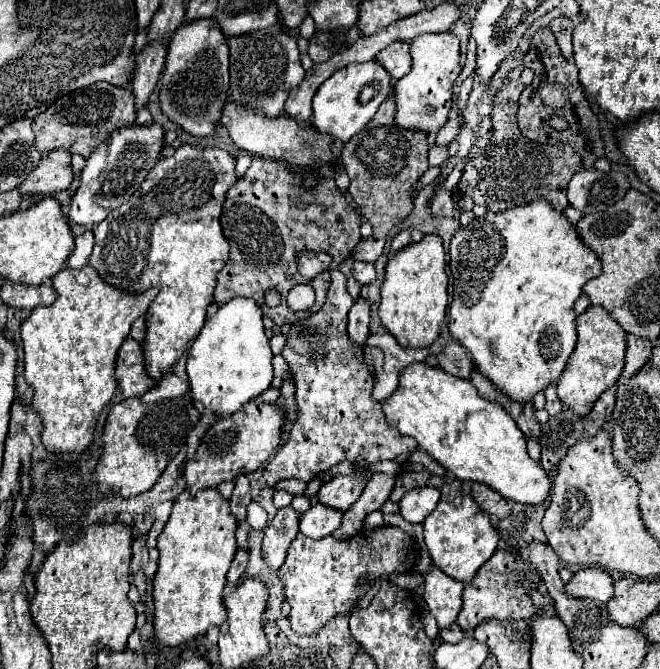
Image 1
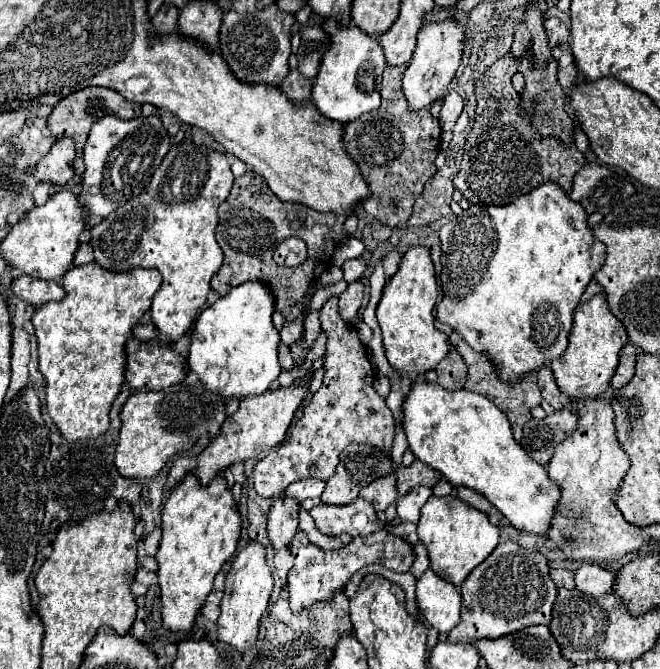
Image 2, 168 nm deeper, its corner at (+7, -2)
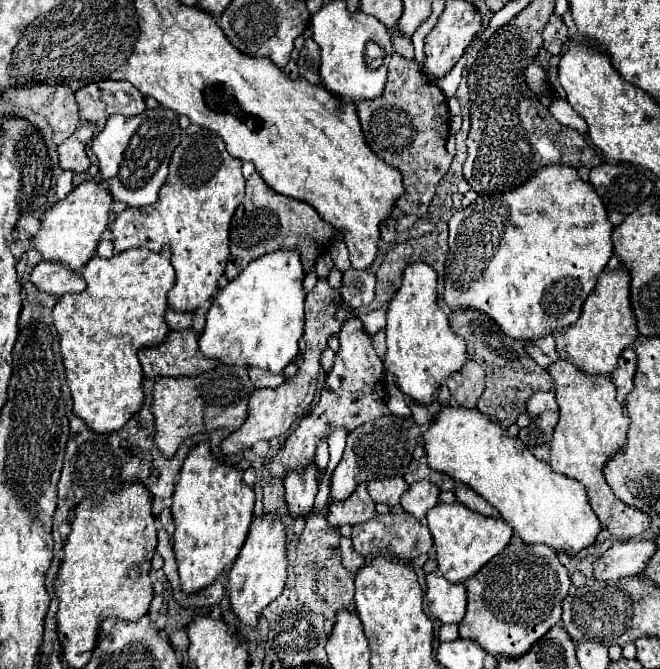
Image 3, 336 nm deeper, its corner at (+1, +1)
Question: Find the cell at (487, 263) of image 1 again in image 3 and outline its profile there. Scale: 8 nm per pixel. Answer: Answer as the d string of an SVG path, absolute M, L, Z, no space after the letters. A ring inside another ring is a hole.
M547 165L547 169L541 169L539 173L535 173L535 177L531 177L531 181L527 181L527 185L521 185L519 189L513 189L511 193L495 193L495 197L479 197L473 205L459 209L449 219L449 253L447 253L447 263L445 263L445 293L443 293L443 299L453 313L471 309L471 311L487 315L489 319L493 319L499 325L499 329L505 335L509 335L517 341L543 339L547 335L553 335L557 329L567 329L569 325L573 325L579 319L583 301L587 299L587 295L597 285L599 273L605 269L607 261L613 255L611 233L613 233L613 225L609 223L607 211L605 211L603 203L599 201L599 195L591 189L591 185L581 181L579 175L575 173L575 169L571 169L567 165Z

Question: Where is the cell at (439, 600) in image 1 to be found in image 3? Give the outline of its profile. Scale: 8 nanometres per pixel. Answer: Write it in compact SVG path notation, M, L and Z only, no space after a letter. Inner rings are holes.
M441 573L427 575L427 601L429 611L441 623L459 623L465 615L465 587L461 583L449 583Z

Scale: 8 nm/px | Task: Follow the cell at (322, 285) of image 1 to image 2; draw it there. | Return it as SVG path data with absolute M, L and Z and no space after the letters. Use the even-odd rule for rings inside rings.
M249 170L245 176L235 180L229 198L225 200L225 204L219 206L219 224L215 234L225 254L225 260L211 280L213 290L225 296L233 286L243 284L245 280L265 280L273 288L277 310L285 316L287 322L293 322L301 314L303 298L311 282L315 282L321 272L329 268L335 248L345 240L347 234L343 232L343 222L345 220L337 214L321 214L303 204L281 202L269 190L265 180ZM289 236L307 242L311 264L287 268L273 262L273 250L281 240Z

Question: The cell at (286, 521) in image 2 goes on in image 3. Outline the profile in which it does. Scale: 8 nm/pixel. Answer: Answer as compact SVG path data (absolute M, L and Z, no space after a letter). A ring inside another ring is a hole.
M305 469L297 473L289 473L285 477L285 501L287 509L293 517L307 515L313 507L313 499L317 495L317 469Z

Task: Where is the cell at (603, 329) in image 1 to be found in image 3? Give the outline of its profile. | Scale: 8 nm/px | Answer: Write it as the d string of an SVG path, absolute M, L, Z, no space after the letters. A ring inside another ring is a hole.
M619 267L611 273L599 275L595 289L583 303L581 317L569 329L557 333L555 343L559 357L571 361L585 375L611 375L617 367L621 351L629 347L637 339L637 335L635 315L629 305L629 275L623 267Z

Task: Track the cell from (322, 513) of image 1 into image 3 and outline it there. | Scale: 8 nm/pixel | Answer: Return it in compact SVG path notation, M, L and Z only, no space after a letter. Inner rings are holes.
M359 483L357 491L351 495L351 499L345 501L331 501L327 507L327 523L331 527L343 527L343 525L359 525L375 515L375 503L371 501L365 483Z

